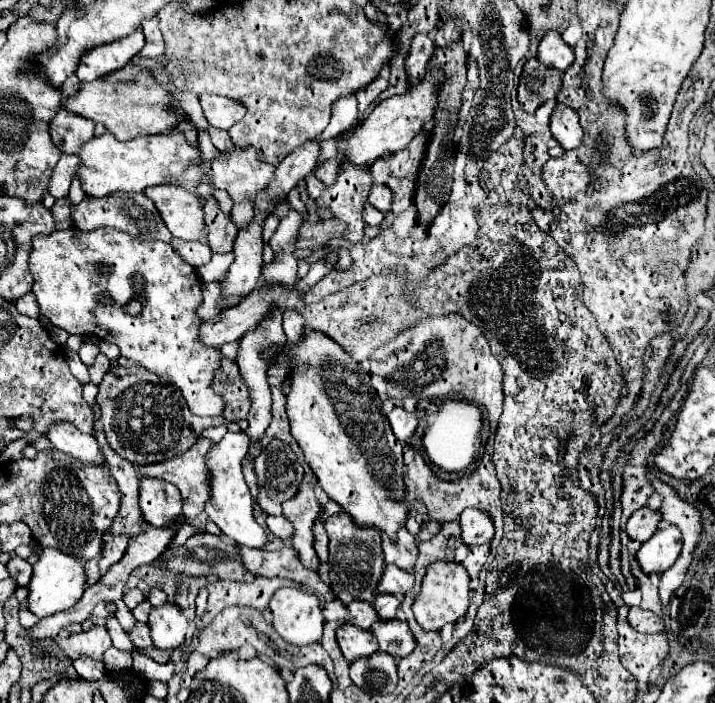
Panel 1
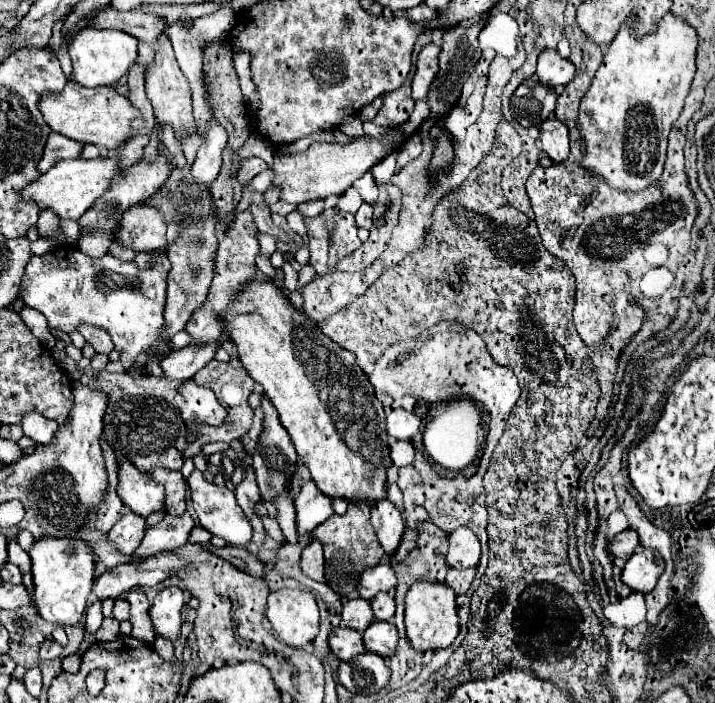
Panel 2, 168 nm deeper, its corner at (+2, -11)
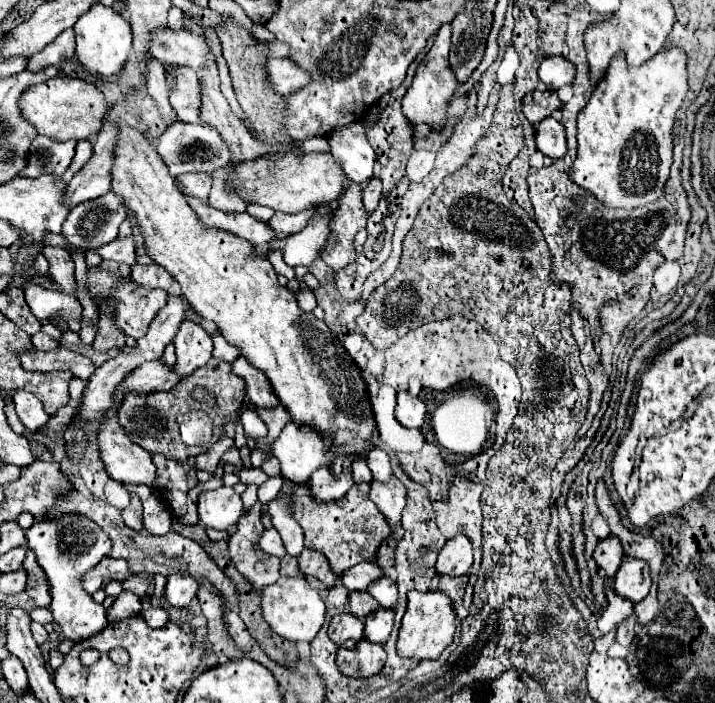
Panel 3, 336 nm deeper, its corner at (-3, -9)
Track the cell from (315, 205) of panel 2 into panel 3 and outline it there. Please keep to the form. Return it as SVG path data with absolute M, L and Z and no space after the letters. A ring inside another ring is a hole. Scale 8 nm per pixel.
M312 209L288 215L288 213L274 213L274 217L268 221L268 227L276 233L276 235L292 235L300 229L304 229L304 221L308 221L308 217L312 215Z

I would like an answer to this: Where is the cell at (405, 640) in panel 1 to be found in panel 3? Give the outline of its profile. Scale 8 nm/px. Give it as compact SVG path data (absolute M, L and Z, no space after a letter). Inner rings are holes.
M378 607L372 613L368 613L368 617L364 617L364 635L368 641L384 645L384 641L390 637L392 625L394 625L392 609Z

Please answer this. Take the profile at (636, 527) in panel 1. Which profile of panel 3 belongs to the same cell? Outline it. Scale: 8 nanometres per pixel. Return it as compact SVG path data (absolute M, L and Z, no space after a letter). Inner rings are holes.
M606 537L604 541L600 541L594 549L594 561L600 569L604 569L606 577L614 577L616 569L622 563L624 551L620 551L620 541L616 541L616 537Z

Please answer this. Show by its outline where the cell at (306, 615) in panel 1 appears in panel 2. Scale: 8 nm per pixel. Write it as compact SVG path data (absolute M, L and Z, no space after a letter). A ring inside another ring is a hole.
M281 589L269 593L265 615L275 635L291 647L305 647L319 633L319 607L307 591Z

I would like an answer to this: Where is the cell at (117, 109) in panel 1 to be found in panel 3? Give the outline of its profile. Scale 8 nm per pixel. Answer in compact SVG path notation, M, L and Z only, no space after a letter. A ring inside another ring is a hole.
M52 77L44 83L36 83L24 89L18 109L22 117L36 127L40 135L46 135L54 141L70 141L70 139L88 139L96 135L102 127L102 121L108 113L104 95L88 81L72 79L72 77Z

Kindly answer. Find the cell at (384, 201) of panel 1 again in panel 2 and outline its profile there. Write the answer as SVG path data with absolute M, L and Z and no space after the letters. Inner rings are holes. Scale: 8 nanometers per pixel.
M363 175L361 179L357 179L353 183L353 187L359 191L359 195L363 197L365 203L369 203L369 205L375 205L377 203L379 191L377 191L377 185L375 185L375 181L373 181L371 175Z

